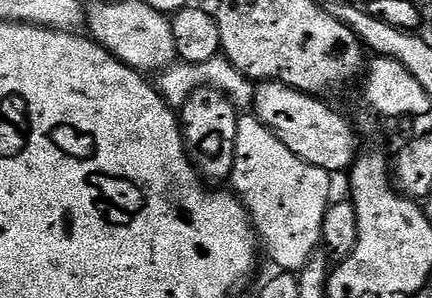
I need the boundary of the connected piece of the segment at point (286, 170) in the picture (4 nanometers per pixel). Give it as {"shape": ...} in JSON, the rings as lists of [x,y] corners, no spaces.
{"shape":[[[243,113],[237,125],[237,149],[233,149],[233,169],[229,187],[239,200],[247,206],[251,214],[251,223],[255,234],[261,240],[262,250],[276,263],[283,273],[298,273],[303,266],[320,250],[323,242],[323,222],[331,196],[332,172],[317,165],[309,165],[309,161],[301,161],[297,153],[293,153],[254,114]]]}

